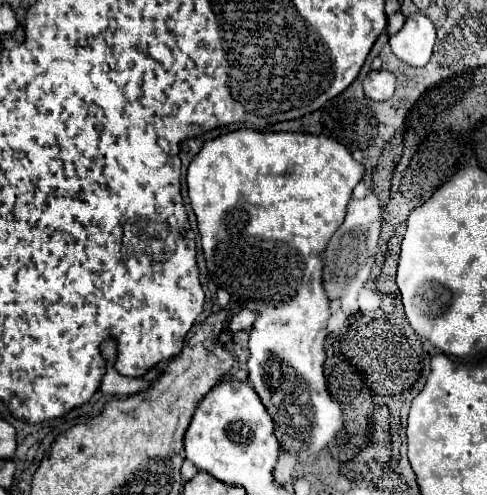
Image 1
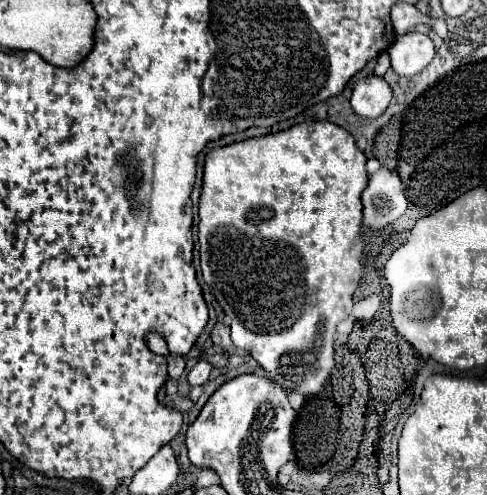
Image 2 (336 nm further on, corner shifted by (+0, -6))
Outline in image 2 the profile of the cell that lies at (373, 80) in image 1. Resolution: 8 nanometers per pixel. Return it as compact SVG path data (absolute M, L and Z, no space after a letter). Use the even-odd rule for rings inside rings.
M368 75L366 79L360 79L352 91L352 109L368 119L380 117L388 103L392 99L392 89L390 85L376 75Z

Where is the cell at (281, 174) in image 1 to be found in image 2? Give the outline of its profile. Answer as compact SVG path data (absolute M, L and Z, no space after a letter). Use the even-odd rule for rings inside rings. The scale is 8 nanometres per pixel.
M310 121L294 125L286 131L246 139L240 143L232 143L226 147L216 147L206 155L202 193L200 193L200 209L198 209L198 239L200 239L200 257L202 257L202 275L210 285L212 295L222 305L224 313L232 321L232 341L236 347L246 349L272 377L272 381L280 383L284 389L300 389L304 395L316 395L324 381L328 379L334 367L334 335L336 325L352 313L354 291L360 285L364 271L364 239L362 239L362 201L360 195L368 185L366 171L366 155L356 147L354 137L330 123L330 121Z

